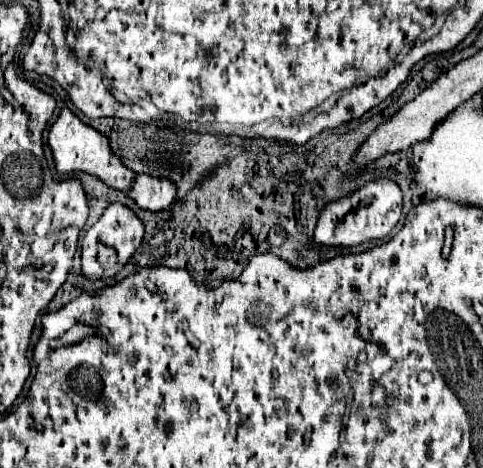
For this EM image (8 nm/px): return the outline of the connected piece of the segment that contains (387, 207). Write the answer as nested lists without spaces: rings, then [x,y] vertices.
[[[390,179],[370,181],[360,189],[340,199],[328,201],[324,205],[318,217],[318,225],[314,229],[314,239],[328,247],[352,247],[372,239],[382,239],[398,223],[400,209],[402,209],[402,191],[394,181]]]

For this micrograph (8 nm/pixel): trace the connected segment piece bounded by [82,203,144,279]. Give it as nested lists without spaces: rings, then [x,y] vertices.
[[[112,203],[112,205],[108,205],[106,211],[104,211],[104,215],[98,219],[98,223],[92,225],[92,227],[86,231],[84,239],[82,239],[82,273],[84,273],[86,277],[90,277],[90,279],[112,277],[114,271],[106,271],[106,269],[102,267],[102,263],[98,261],[98,243],[104,243],[104,245],[108,245],[108,247],[114,247],[114,249],[118,251],[118,263],[124,265],[124,263],[136,253],[136,249],[140,247],[142,237],[144,237],[144,225],[142,225],[142,221],[136,217],[136,213],[134,213],[130,207],[126,207],[126,205],[122,205],[122,203]]]

